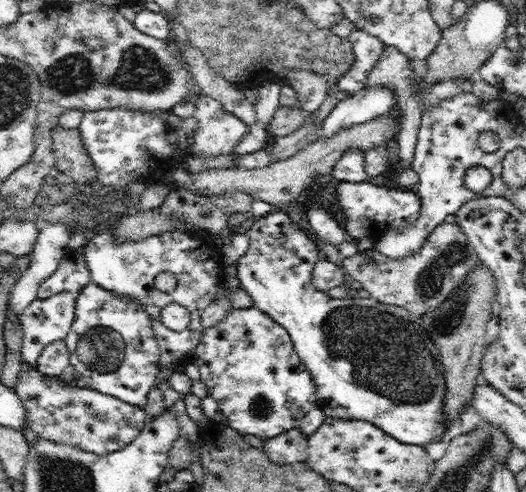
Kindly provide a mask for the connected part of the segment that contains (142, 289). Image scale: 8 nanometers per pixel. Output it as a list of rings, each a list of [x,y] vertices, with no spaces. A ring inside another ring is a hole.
[[[112,228],[103,229],[81,248],[91,280],[102,289],[125,299],[141,302],[153,323],[153,331],[160,348],[160,367],[174,368],[177,361],[194,362],[196,347],[202,335],[201,317],[204,310],[217,297],[224,281],[221,264],[224,263],[222,247],[216,246],[210,230],[202,232],[163,231],[142,241],[115,240]],[[161,272],[171,272],[177,278],[173,293],[163,293],[155,287],[155,278]],[[169,303],[187,307],[190,325],[183,331],[169,330],[161,322],[161,311]]]

